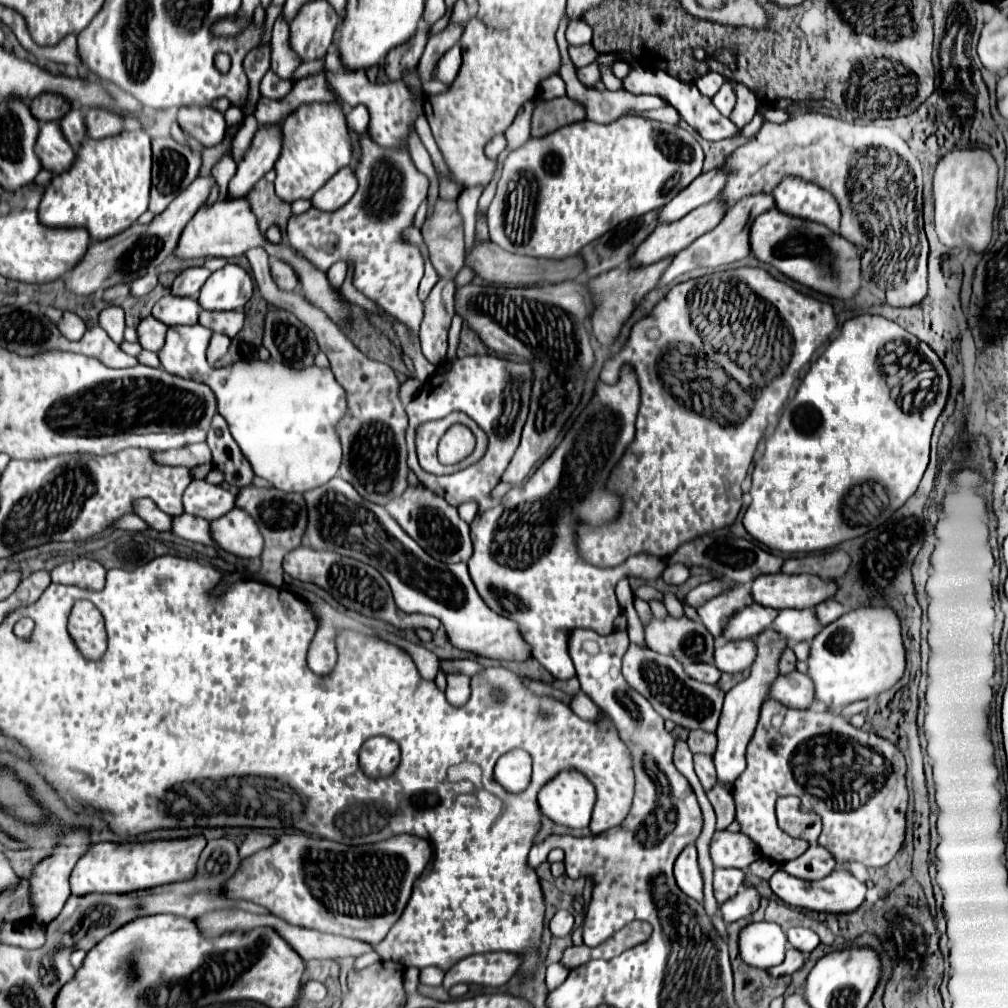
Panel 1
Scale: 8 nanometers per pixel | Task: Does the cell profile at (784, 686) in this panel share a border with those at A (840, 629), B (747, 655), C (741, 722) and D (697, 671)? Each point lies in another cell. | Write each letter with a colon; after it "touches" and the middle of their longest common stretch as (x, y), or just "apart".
A: touches (813, 687)
B: apart
C: touches (769, 683)
D: apart

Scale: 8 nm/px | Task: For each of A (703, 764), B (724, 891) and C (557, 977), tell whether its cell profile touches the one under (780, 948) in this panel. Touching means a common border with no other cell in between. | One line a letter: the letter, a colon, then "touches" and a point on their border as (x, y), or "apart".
A: apart
B: apart
C: apart

